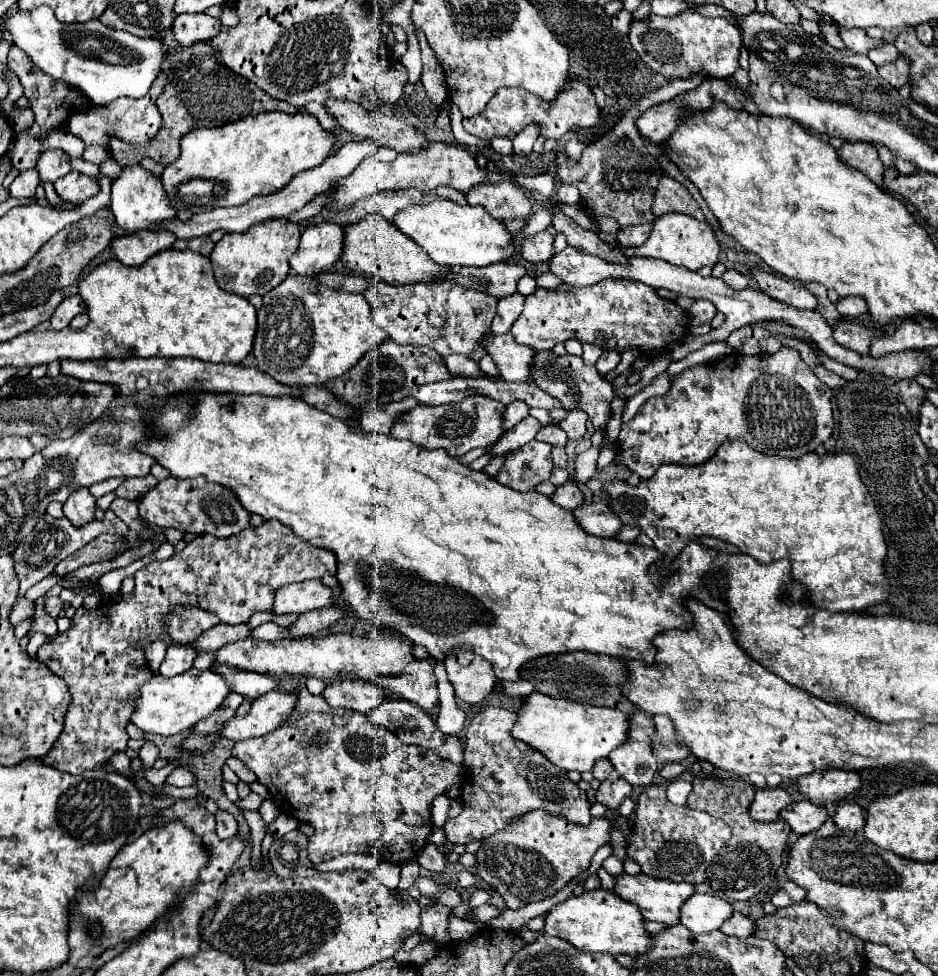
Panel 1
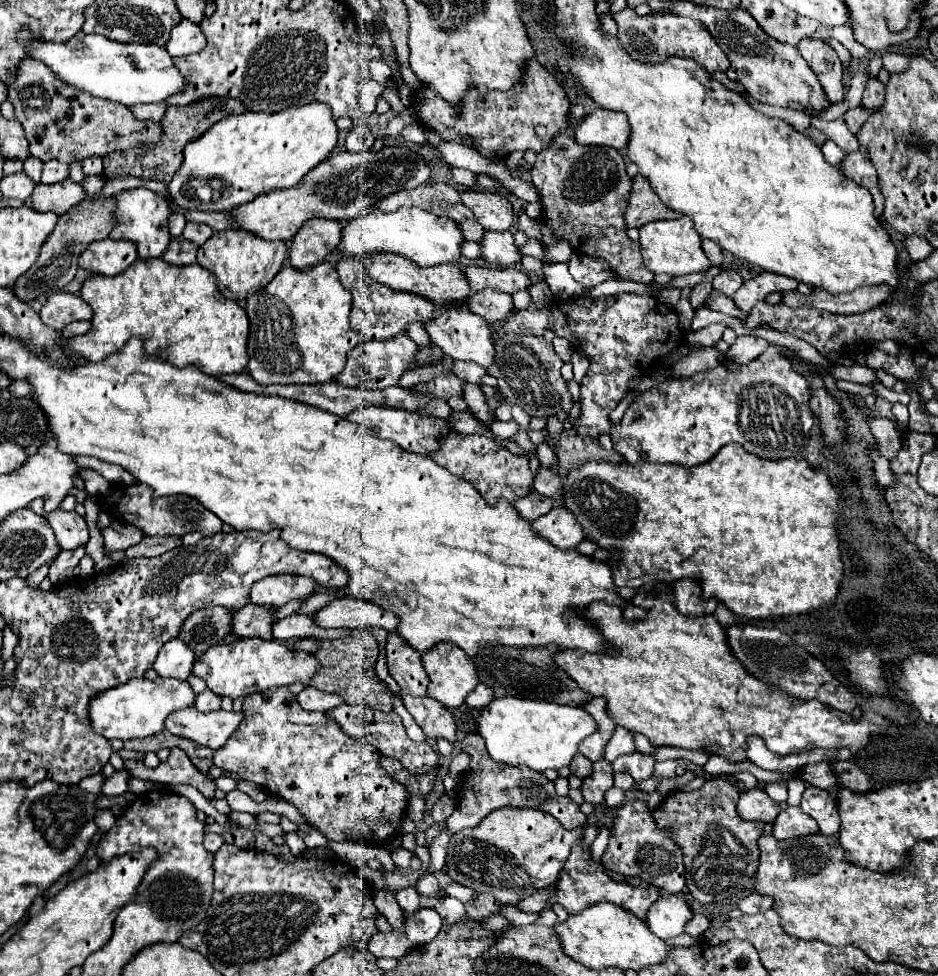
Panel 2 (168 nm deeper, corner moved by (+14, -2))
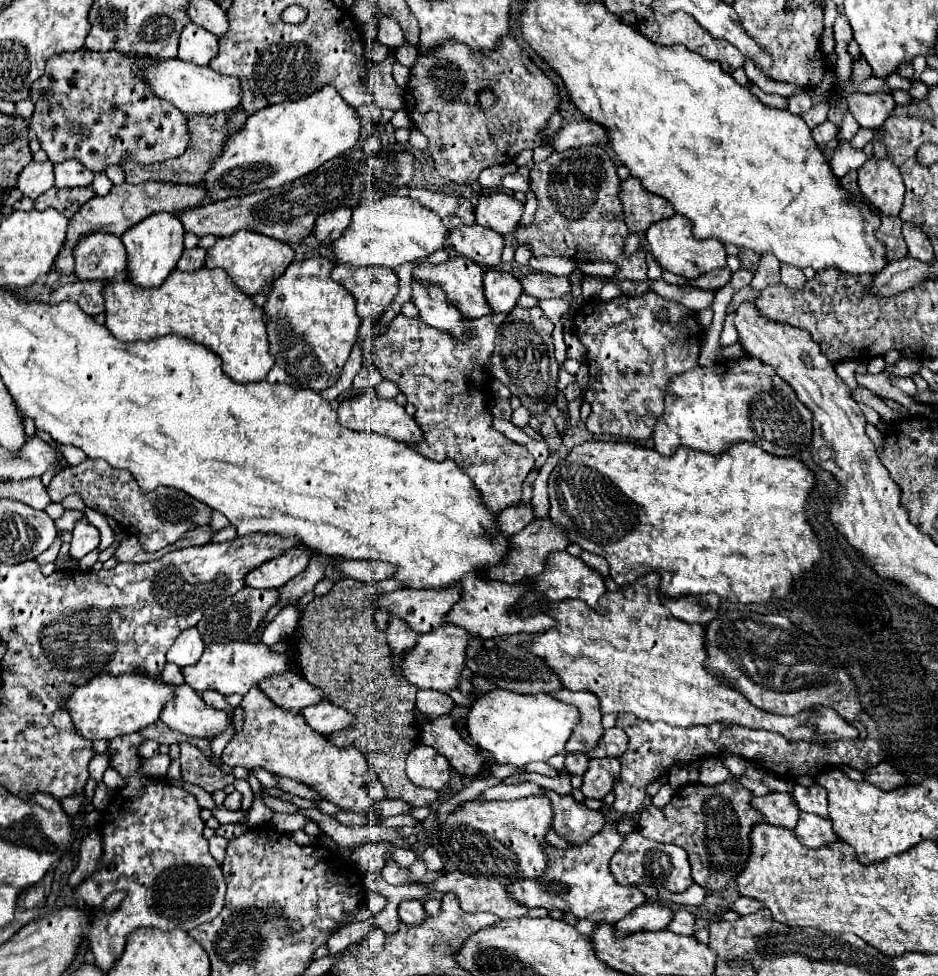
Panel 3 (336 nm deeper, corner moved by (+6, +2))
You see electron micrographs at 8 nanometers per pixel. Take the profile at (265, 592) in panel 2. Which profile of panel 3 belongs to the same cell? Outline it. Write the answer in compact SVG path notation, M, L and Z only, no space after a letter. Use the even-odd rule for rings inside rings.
M307 548L291 550L275 560L265 562L263 566L255 568L253 572L249 572L245 576L245 584L251 588L261 588L261 590L281 588L293 576L301 574L307 568L307 564L309 564L309 550Z

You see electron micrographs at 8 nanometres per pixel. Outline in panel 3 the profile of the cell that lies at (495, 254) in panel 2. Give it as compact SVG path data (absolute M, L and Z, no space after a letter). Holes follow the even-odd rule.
M479 224L463 226L449 230L447 248L485 266L499 266L505 238L499 232L491 232L491 228L481 228Z

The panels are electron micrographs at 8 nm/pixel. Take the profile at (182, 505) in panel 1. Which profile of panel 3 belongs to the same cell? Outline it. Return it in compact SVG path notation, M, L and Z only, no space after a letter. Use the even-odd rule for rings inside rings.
M93 458L83 460L79 466L69 466L61 470L47 486L47 492L53 502L61 502L67 494L79 494L89 508L107 512L117 522L121 522L127 530L131 530L141 540L147 552L161 550L177 542L187 530L209 524L213 512L207 504L175 488L159 486L153 492L143 492L137 480L129 476L129 472L121 472L105 464L105 460L93 460Z

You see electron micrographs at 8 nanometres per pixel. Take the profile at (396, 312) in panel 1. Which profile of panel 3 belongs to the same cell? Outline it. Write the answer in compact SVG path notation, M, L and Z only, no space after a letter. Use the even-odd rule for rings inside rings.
M337 264L331 278L343 284L357 300L361 320L383 316L387 306L399 294L399 278L389 268L357 268L353 264Z

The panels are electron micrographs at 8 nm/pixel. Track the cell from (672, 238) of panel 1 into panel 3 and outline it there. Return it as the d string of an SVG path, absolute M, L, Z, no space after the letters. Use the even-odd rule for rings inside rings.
M675 214L667 220L659 220L657 224L651 224L651 228L647 228L645 232L647 236L647 242L649 242L649 252L653 256L655 262L659 262L659 266L667 272L673 272L673 274L679 274L679 276L685 276L685 278L697 278L701 274L707 274L707 272L713 272L717 268L725 268L727 262L727 254L725 254L725 248L719 240L715 238L709 238L709 240L697 240L691 232L691 222L687 220L687 216L681 216L681 214Z

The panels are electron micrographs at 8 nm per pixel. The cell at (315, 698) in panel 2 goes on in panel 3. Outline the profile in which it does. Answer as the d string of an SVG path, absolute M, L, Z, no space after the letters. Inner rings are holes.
M291 670L269 676L259 682L259 686L277 706L287 710L303 710L317 702L325 702L325 696L321 696L321 688L313 688L307 680L293 674Z

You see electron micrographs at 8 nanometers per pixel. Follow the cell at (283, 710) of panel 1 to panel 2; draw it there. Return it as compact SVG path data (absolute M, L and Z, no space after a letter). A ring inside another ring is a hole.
M189 706L169 714L165 720L165 730L211 750L217 750L237 730L239 720L241 712L197 712L195 706Z

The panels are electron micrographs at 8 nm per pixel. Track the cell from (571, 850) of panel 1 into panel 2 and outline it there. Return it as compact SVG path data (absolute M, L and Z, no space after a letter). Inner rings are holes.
M505 806L485 816L479 826L453 834L445 858L447 874L471 890L481 888L481 892L493 892L497 900L517 902L521 896L557 882L561 864L577 838L583 838L583 828L565 830L553 816L541 810Z

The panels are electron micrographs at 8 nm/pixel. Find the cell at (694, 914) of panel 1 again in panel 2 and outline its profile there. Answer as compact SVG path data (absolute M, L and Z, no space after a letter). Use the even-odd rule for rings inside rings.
M667 896L667 898L659 898L647 910L645 924L655 936L667 940L679 936L691 916L693 912L685 900L681 900L679 896Z

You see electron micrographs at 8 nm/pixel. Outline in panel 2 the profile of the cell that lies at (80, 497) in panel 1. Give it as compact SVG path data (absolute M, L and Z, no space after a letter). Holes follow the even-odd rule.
M55 510L47 514L47 522L51 524L61 550L75 550L89 542L89 528L85 524L85 518L77 512Z

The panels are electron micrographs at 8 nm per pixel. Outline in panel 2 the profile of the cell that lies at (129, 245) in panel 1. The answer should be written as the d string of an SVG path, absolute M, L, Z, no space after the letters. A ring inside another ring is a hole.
M97 240L89 244L85 252L79 256L79 268L91 274L117 276L125 272L137 260L137 252L133 252L133 244L125 244L125 240Z

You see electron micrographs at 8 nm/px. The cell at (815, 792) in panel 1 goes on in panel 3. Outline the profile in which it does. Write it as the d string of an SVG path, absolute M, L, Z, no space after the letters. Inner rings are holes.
M879 762L875 768L867 768L863 776L869 784L875 784L877 788L883 788L883 790L891 790L907 782L907 778L897 770L893 770L887 762Z

